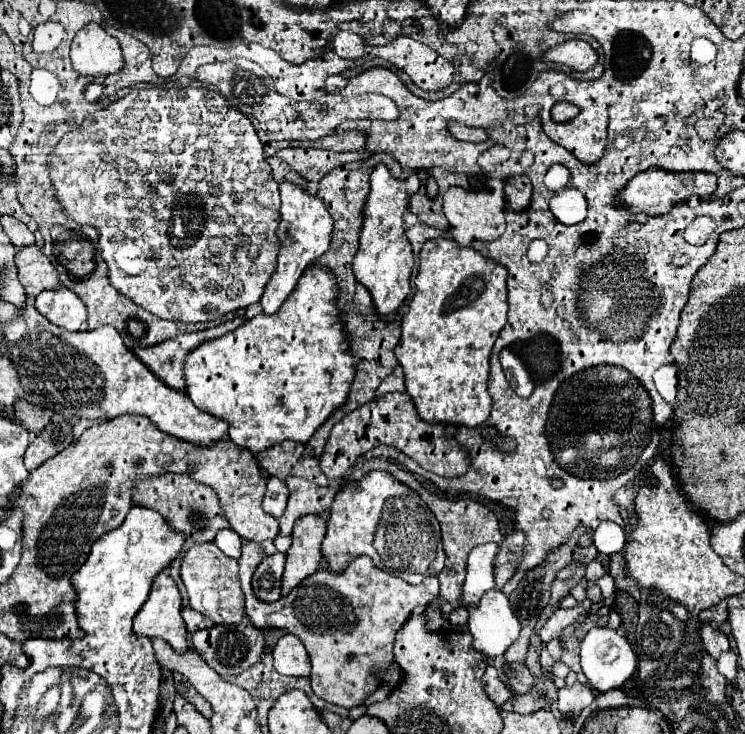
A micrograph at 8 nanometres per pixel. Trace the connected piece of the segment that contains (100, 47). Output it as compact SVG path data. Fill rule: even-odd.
M99 22L85 24L73 38L71 62L79 74L109 76L125 68L119 42Z

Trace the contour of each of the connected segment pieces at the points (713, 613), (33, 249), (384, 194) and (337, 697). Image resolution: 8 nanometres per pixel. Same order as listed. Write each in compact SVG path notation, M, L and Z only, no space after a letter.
M721 600L719 604L707 608L701 612L701 622L709 622L711 626L721 626L729 616L729 610L727 610L727 600Z
M29 246L17 252L15 256L19 268L19 280L27 290L27 298L33 300L43 290L57 290L59 274L51 260L37 246Z
M379 162L369 176L369 196L363 206L363 226L359 234L359 250L353 260L353 274L373 298L379 316L397 312L401 302L411 292L411 270L413 270L413 252L405 236L403 214L409 206L411 196L419 190L419 176L409 174L407 178L393 178L383 162Z
M273 540L243 544L237 562L247 616L257 628L285 628L305 644L311 658L311 688L319 698L343 708L363 704L365 696L379 686L373 670L393 662L393 638L397 630L417 606L427 606L439 596L437 578L429 576L419 586L413 586L379 570L369 556L361 556L349 562L343 574L319 570L307 576L283 602L267 604L255 598L251 590L251 574L255 572L255 566L273 552Z

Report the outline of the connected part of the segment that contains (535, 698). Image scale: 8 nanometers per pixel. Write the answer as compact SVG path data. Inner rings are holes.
M543 678L537 686L531 688L531 692L523 696L511 696L501 708L509 712L517 712L517 714L533 714L555 700L557 700L555 682L551 678Z

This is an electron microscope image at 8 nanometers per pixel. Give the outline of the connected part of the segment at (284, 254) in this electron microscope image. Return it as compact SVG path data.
M281 182L279 192L281 192L281 222L277 226L277 238L281 246L279 258L277 258L279 264L261 296L263 312L267 314L273 314L279 310L279 306L293 292L305 268L313 264L321 254L327 252L329 242L331 242L331 230L333 230L333 220L319 196L309 196L301 186L291 184L291 182Z

